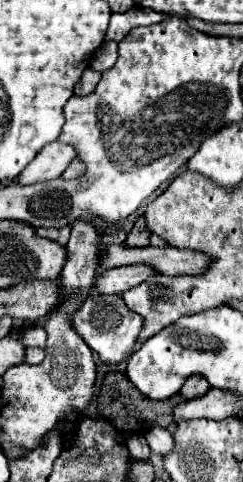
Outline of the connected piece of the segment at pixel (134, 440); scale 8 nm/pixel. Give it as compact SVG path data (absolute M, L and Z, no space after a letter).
M132 434L128 438L128 450L130 450L130 454L132 454L134 460L148 462L148 458L150 458L150 448L148 448L148 444L146 444L146 440L144 440L142 434Z

